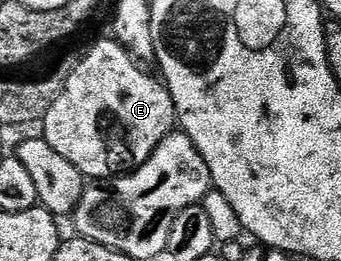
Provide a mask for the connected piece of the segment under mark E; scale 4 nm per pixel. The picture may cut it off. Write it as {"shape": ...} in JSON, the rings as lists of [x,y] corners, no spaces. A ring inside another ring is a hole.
{"shape":[[[113,39],[107,41],[99,41],[87,54],[82,58],[78,58],[75,69],[69,75],[69,79],[65,83],[65,87],[61,91],[61,95],[57,95],[57,99],[53,103],[53,107],[49,107],[49,111],[43,117],[41,122],[41,136],[44,141],[49,143],[49,147],[53,147],[53,151],[57,151],[57,155],[61,155],[61,159],[69,159],[69,163],[73,163],[73,167],[77,167],[77,171],[83,173],[87,179],[114,179],[122,177],[125,173],[132,173],[138,169],[140,165],[144,165],[149,159],[149,155],[153,155],[153,151],[157,146],[170,135],[176,128],[177,118],[175,116],[175,104],[169,95],[166,85],[158,76],[150,77],[146,73],[144,66],[135,58],[129,55],[129,51],[125,51],[125,47],[121,47]]]}

